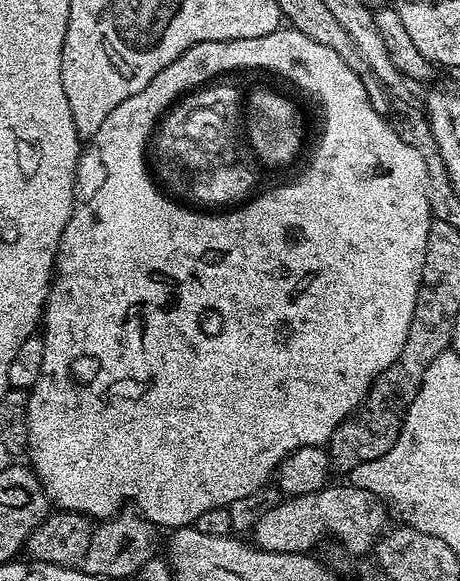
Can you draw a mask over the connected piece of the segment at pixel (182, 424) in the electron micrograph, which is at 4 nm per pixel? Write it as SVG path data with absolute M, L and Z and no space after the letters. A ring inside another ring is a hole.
M279 27L271 35L263 35L259 39L204 41L195 47L191 47L183 55L179 55L179 59L175 59L175 63L163 67L163 71L159 71L159 75L155 75L155 79L151 79L151 83L147 83L147 87L143 87L143 91L139 91L139 95L131 95L131 99L119 103L119 107L115 107L115 111L111 111L111 115L107 115L107 119L103 119L103 127L99 127L99 131L95 131L95 135L88 138L87 144L82 148L81 158L77 160L77 187L73 190L73 217L67 223L57 248L57 264L53 274L53 283L49 286L49 297L45 300L43 310L43 336L45 338L43 371L39 371L39 379L32 389L28 390L29 443L27 454L29 453L29 458L27 458L27 461L33 473L39 479L43 491L58 510L81 513L90 519L104 519L122 512L128 506L125 505L128 501L134 501L138 505L134 506L139 510L141 516L147 518L148 521L152 521L158 527L166 525L166 530L172 531L181 529L185 525L193 525L199 519L199 515L203 515L204 512L212 509L224 509L231 503L235 503L235 499L244 499L246 495L251 495L255 491L266 488L270 484L271 478L276 474L277 465L280 461L287 455L294 453L299 447L324 446L330 435L335 431L335 427L339 427L339 423L343 423L343 419L348 417L350 413L355 412L359 403L365 400L375 378L383 371L387 371L387 367L391 367L391 363L395 363L395 359L399 359L411 331L411 315L415 315L415 303L419 295L421 276L423 275L423 259L427 255L427 231L434 221L432 209L429 206L430 192L427 166L422 156L415 151L415 148L404 141L400 132L396 128L392 129L384 121L386 118L382 114L374 112L372 105L361 105L361 93L365 89L361 84L358 84L355 72L345 73L347 65L340 61L339 55L325 46L321 49L313 49L313 44L316 43L313 39L297 41L299 34L301 34L300 31L295 28ZM233 65L269 65L269 69L285 73L285 77L293 77L293 81L298 81L297 85L306 85L307 91L312 93L312 96L318 102L321 100L319 113L320 116L321 113L325 116L325 130L321 133L321 142L318 143L313 158L304 166L305 177L301 177L301 181L297 181L297 185L289 185L289 189L277 189L277 193L269 193L269 197L261 197L261 201L257 201L257 205L249 205L249 209L244 209L242 213L233 213L233 217L193 217L193 213L181 213L181 209L173 209L173 205L161 201L161 197L157 197L157 193L153 193L149 181L145 181L145 169L141 169L143 143L148 137L154 136L156 129L153 128L156 127L157 120L164 115L165 108L180 93L181 96L188 94L189 88L195 82L201 81L201 77L209 77L209 73L217 73L217 69L230 69Z

